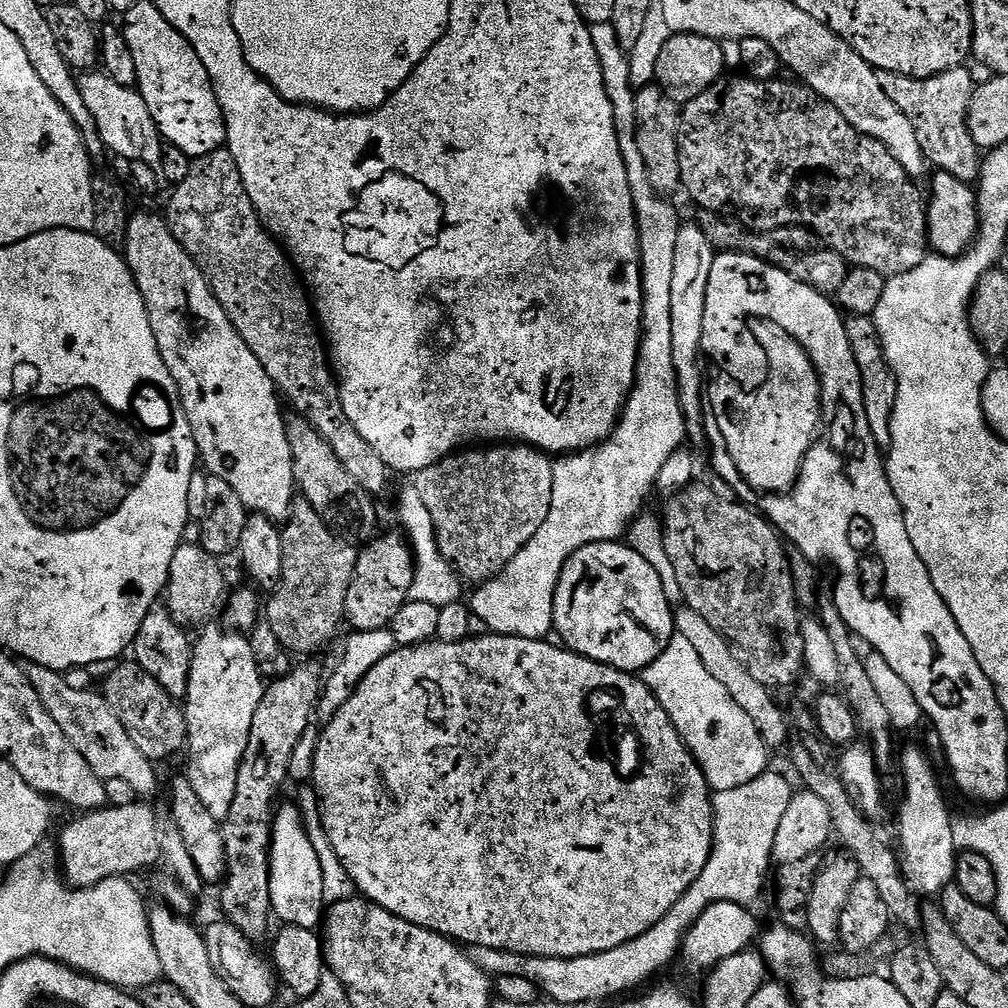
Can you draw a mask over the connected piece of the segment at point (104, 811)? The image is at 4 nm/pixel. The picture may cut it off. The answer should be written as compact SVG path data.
M137 802L130 806L117 808L105 806L94 812L85 812L77 815L77 820L72 820L64 828L58 843L58 856L62 861L62 872L67 883L73 888L92 888L98 882L109 880L115 876L131 877L131 872L140 872L143 868L152 868L161 863L160 833L162 823L156 817L156 812L151 808L151 803Z

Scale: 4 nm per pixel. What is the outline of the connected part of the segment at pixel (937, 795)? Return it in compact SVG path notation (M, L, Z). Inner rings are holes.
M912 748L902 756L902 772L904 768L904 806L900 810L900 846L903 876L921 897L939 897L944 889L956 879L956 824L952 820L952 812L948 809L948 800L944 797L944 788L940 785L940 776L936 768L919 752Z

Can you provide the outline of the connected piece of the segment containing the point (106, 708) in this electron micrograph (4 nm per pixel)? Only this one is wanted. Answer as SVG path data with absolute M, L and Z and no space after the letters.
M28 664L26 668L30 684L38 690L38 698L42 698L42 706L50 710L50 718L62 726L62 734L74 742L74 750L90 762L90 770L98 774L102 781L110 778L122 778L136 792L137 797L152 798L156 792L157 765L134 746L130 734L126 734L126 726L118 722L118 714L106 703L103 695L96 690L74 690L66 683L64 673L55 672L46 666Z

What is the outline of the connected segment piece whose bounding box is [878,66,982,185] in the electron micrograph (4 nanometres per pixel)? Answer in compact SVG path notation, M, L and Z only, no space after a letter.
M967 67L951 68L930 78L910 78L893 72L878 72L878 82L890 97L890 102L914 122L918 142L933 169L946 172L966 185L980 179L982 149L976 145L968 129L970 98L976 85L970 78Z

